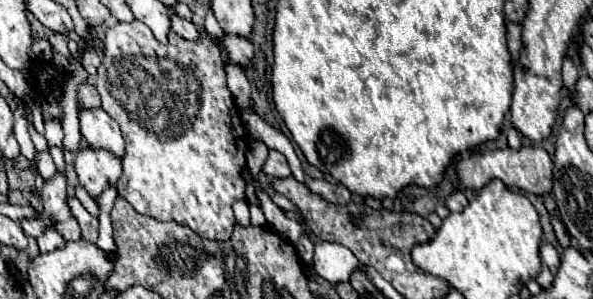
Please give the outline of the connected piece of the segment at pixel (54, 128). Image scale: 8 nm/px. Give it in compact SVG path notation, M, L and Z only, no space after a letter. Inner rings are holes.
M52 118L52 120L46 120L46 132L44 132L46 140L50 146L62 146L62 138L64 138L64 132L62 132L62 126L60 126L60 120Z

